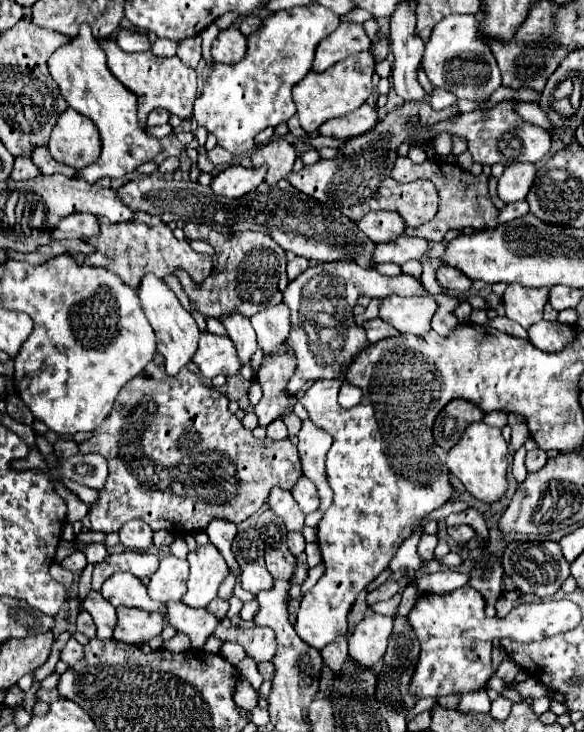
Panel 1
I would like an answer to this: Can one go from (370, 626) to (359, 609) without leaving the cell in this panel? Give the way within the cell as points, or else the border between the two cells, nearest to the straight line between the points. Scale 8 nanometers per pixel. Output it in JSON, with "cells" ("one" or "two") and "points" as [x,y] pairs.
{"cells":"two","points":[[350,632],[357,626],[357,623],[359,623],[359,621],[362,621],[366,617],[366,614],[370,612]]}

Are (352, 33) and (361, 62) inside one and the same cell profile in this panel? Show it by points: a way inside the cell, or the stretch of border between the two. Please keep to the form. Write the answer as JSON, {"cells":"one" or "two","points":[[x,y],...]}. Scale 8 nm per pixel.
{"cells":"two","points":[[312,70],[322,73],[335,63],[349,58],[352,54],[371,50]]}

